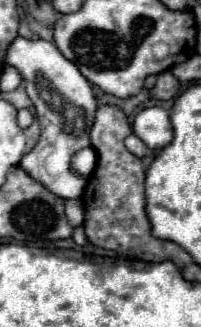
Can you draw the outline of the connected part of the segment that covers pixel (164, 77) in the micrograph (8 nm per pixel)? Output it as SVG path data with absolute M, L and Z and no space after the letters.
M163 71L157 75L157 83L151 89L151 97L159 99L159 101L167 101L167 99L175 97L177 91L179 91L179 81L169 71Z

